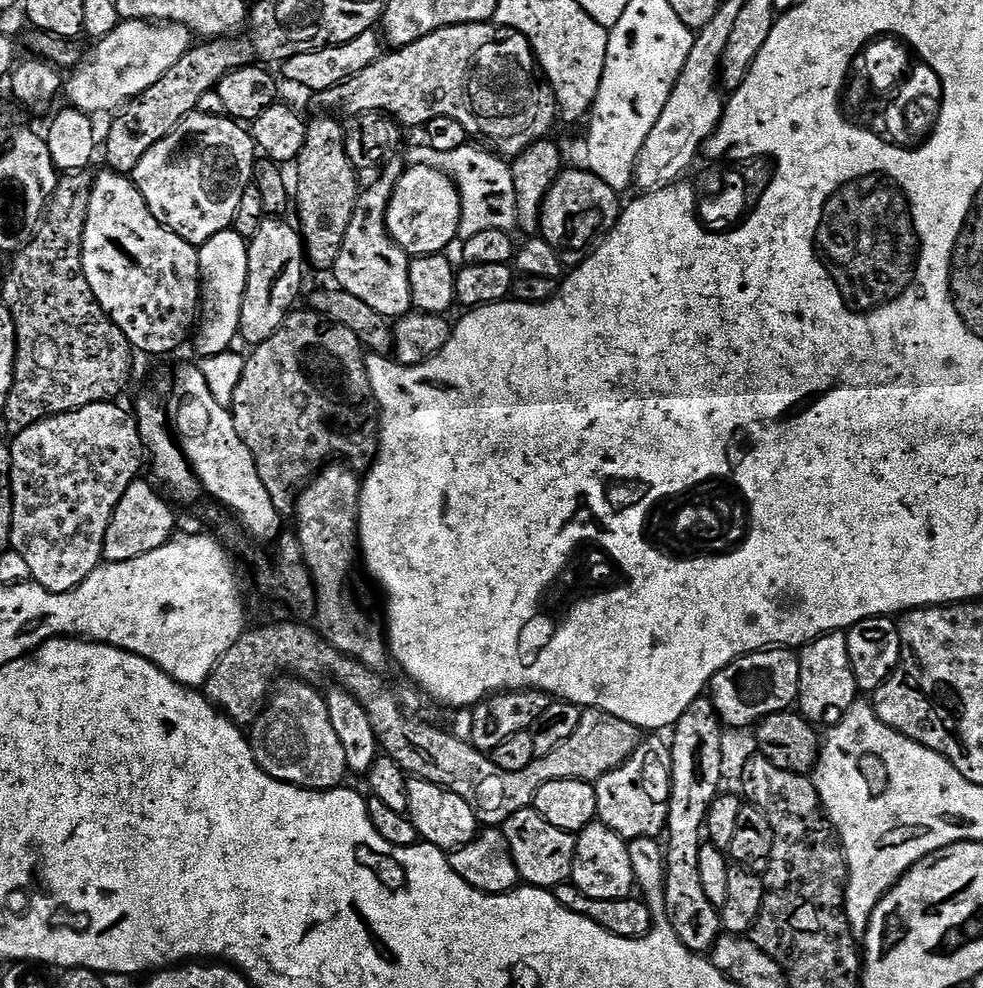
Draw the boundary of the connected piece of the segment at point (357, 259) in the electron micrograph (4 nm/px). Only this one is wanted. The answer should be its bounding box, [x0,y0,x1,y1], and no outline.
[334,158,413,322]

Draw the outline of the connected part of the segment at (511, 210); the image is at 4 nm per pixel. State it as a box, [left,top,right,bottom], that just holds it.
[405,144,517,241]

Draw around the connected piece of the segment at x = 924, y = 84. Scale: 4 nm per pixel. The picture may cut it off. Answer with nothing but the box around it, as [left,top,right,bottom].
[836,28,948,154]

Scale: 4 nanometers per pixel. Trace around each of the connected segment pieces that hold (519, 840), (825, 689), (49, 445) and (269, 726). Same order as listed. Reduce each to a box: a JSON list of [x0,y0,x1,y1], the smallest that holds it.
[[502,807,576,890],[798,632,858,726],[10,402,146,592],[250,679,349,790]]

